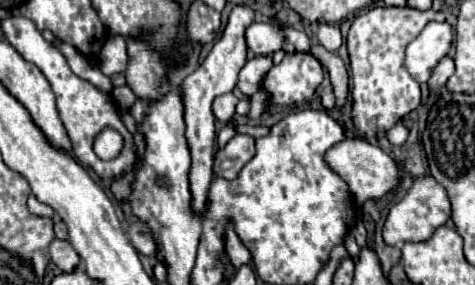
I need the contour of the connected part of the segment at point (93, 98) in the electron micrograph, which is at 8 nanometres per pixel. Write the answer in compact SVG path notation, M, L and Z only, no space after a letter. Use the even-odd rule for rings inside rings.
M11 16L9 20L3 20L1 22L3 30L5 30L5 36L7 36L7 42L31 64L35 64L43 76L47 78L47 82L51 84L55 96L57 96L57 110L59 110L59 116L69 132L69 138L71 138L71 144L73 144L73 154L75 158L91 168L99 178L103 180L115 180L115 178L121 178L123 174L131 172L133 166L139 162L139 156L137 156L137 148L135 148L135 142L133 142L133 134L125 128L123 120L121 120L121 112L115 104L115 100L111 100L111 94L105 94L101 90L97 90L91 82L87 80L81 80L79 76L75 76L65 60L65 56L61 54L61 50L57 46L53 46L51 42L47 42L43 38L43 34L37 30L37 26L25 18L25 16ZM103 128L115 128L123 138L125 138L125 148L121 152L119 158L115 160L101 160L97 158L97 154L93 152L93 140L95 136L103 130Z

